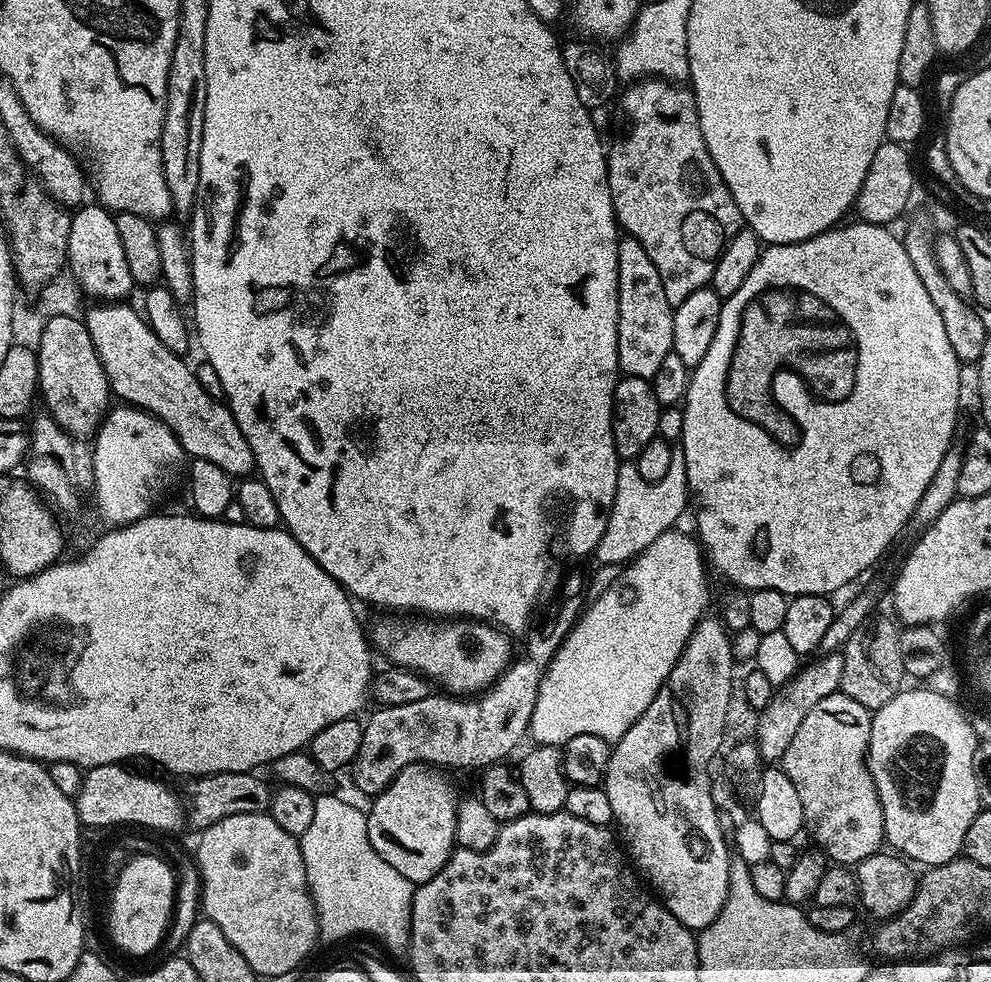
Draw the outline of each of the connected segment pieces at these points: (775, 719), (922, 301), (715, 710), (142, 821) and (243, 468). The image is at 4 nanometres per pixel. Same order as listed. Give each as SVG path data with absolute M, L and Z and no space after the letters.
M837 651L821 655L819 659L813 664L806 665L805 663L796 675L773 695L770 703L759 713L760 721L756 724L754 743L757 751L760 752L761 761L779 762L786 754L786 746L790 746L794 733L798 731L798 726L802 726L806 714L810 714L810 710L814 710L814 706L822 698L840 691L843 655Z
M845 223L843 226L829 228L827 232L802 242L767 245L761 251L758 262L754 262L754 270L750 270L750 274L746 274L746 282L742 282L742 286L738 286L738 290L734 290L734 294L721 303L718 330L714 334L714 342L710 342L710 350L706 350L706 358L702 358L702 362L698 362L690 372L688 392L682 401L682 409L684 408L684 445L682 445L682 451L685 454L688 491L694 494L694 504L696 502L697 506L700 507L696 512L696 528L700 531L698 540L703 551L710 557L711 567L713 564L732 583L729 585L740 590L765 588L766 590L778 590L790 598L800 595L827 597L829 593L838 589L838 586L843 586L852 579L863 577L864 571L891 546L892 539L904 527L906 529L909 527L914 510L918 506L918 498L922 498L926 486L930 486L930 478L934 478L938 466L942 466L942 458L946 458L953 447L952 435L956 432L956 415L960 412L960 368L962 368L962 361L958 359L954 354L954 349L950 347L950 338L946 334L945 324L942 323L942 314L938 314L938 306L934 306L934 298L930 298L930 294L926 294L926 286L922 286L922 278L918 278L918 270L914 270L914 262L910 262L910 254L906 250L903 239L897 233L895 236L891 232L893 230L891 227L882 224L855 223Z
M701 619L692 631L674 670L638 722L623 738L615 741L602 785L610 798L610 806L614 810L612 819L615 827L621 828L618 836L631 863L649 885L656 884L655 895L670 910L670 914L693 930L704 929L718 918L727 900L731 866L730 846L725 843L726 835L718 826L718 804L712 797L712 776L708 773L708 763L715 758L716 751L717 756L721 751L724 727L728 724L728 707L732 704L734 644L723 623L708 619Z
M107 764L106 766L98 766L97 768L90 768L84 772L84 782L82 784L82 790L74 797L74 803L76 806L76 812L80 816L81 825L90 827L92 830L102 830L98 828L112 828L115 824L137 824L140 828L157 828L160 832L176 832L180 827L185 827L186 824L186 808L182 803L181 797L180 800L175 796L174 793L171 792L170 789L167 788L166 785L163 784L160 780L155 780L152 776L143 776L140 772L131 772L131 767L125 766L124 764Z
M100 302L88 313L82 316L84 325L88 328L90 342L94 342L98 358L102 362L102 370L108 379L108 386L117 401L133 408L143 408L145 412L156 416L178 438L181 449L189 452L192 460L214 462L214 466L221 468L227 476L233 478L248 478L253 475L256 459L246 442L242 438L242 430L238 430L238 422L234 422L232 411L227 403L210 398L202 386L198 386L195 371L188 368L187 359L172 353L155 337L154 330L147 324L139 311L127 308L124 302Z

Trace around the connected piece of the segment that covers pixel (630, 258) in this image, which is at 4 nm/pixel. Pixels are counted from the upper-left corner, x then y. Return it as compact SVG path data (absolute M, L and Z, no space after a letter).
M625 235L621 239L618 246L618 362L620 363L620 371L623 375L633 376L634 378L642 378L651 381L654 374L658 374L658 366L662 366L662 362L666 359L666 354L670 354L672 350L672 339L674 338L674 318L672 313L674 306L670 302L666 302L666 290L662 290L662 278L658 278L658 270L654 266L654 262L650 262L650 254L646 254L646 250L642 250L642 242L638 242L634 237Z

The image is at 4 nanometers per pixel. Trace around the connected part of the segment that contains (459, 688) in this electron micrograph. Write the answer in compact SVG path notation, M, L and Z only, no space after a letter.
M380 620L370 628L370 640L377 653L385 652L391 663L398 668L407 668L409 672L417 672L425 676L433 685L441 684L448 694L476 694L488 687L496 677L508 667L513 659L512 644L501 629L483 622L460 622L457 628L444 622L441 628L407 628L404 624L391 624L388 620Z

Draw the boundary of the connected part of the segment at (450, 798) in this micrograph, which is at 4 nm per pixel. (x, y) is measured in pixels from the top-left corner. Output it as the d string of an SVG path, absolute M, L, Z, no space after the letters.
M406 766L406 770L399 772L390 782L390 786L386 786L386 790L375 796L371 801L372 809L369 807L366 812L370 846L374 846L374 850L378 850L378 854L382 854L382 858L386 858L386 862L390 862L390 866L394 866L394 870L398 870L398 874L402 874L402 878L409 880L413 886L425 884L427 880L434 878L434 874L438 874L438 870L446 866L456 844L458 799L456 800L451 782L444 776L447 775L435 766Z

